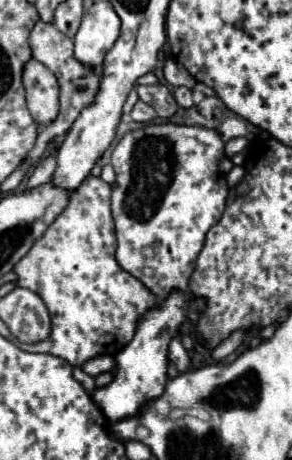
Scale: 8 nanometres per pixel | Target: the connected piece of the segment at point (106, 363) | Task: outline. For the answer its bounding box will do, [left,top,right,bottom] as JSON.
[81,356,115,378]

